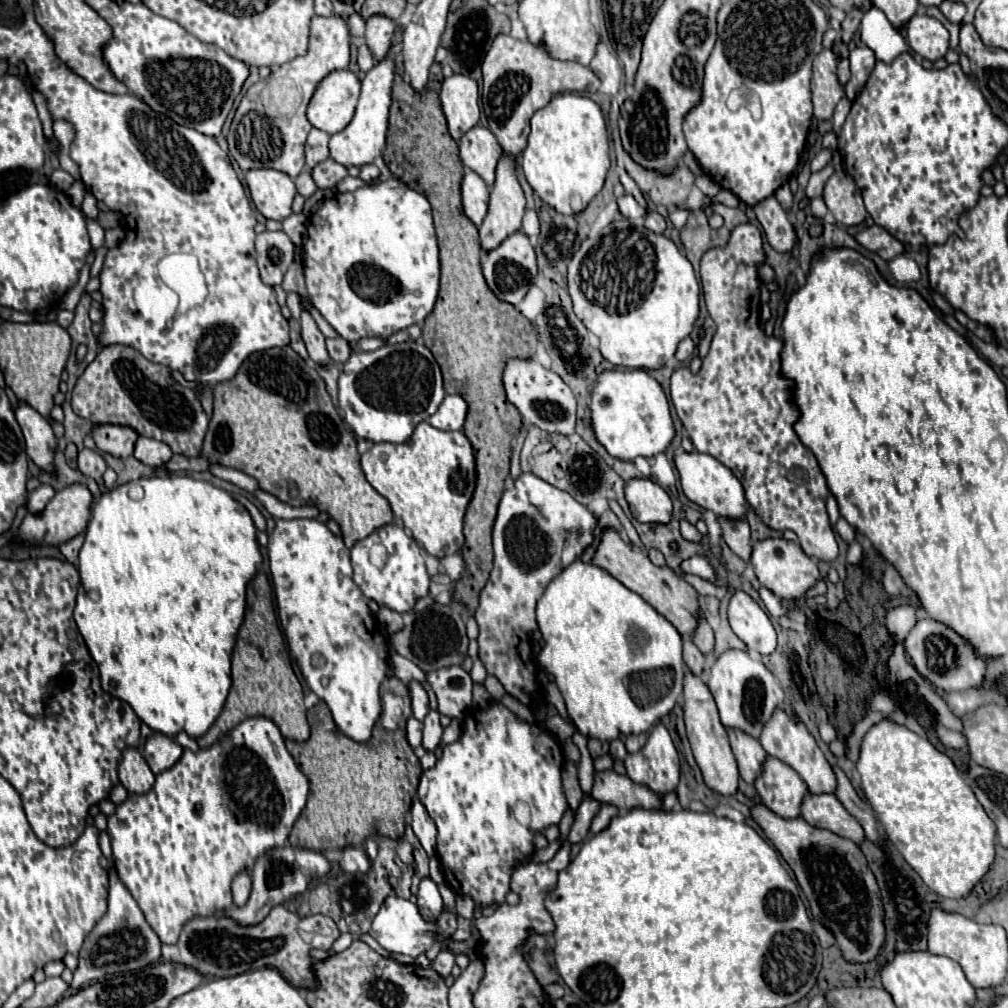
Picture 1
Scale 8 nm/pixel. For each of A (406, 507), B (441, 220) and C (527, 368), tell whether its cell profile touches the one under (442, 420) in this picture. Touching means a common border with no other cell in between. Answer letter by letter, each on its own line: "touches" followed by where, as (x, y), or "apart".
A: touches (443, 429)
B: touches (465, 403)
C: apart

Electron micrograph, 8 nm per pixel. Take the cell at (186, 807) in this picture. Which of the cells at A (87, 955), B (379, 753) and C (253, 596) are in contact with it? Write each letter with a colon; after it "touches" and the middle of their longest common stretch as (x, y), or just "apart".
A: touches (138, 905)
B: touches (307, 781)
C: touches (242, 721)

